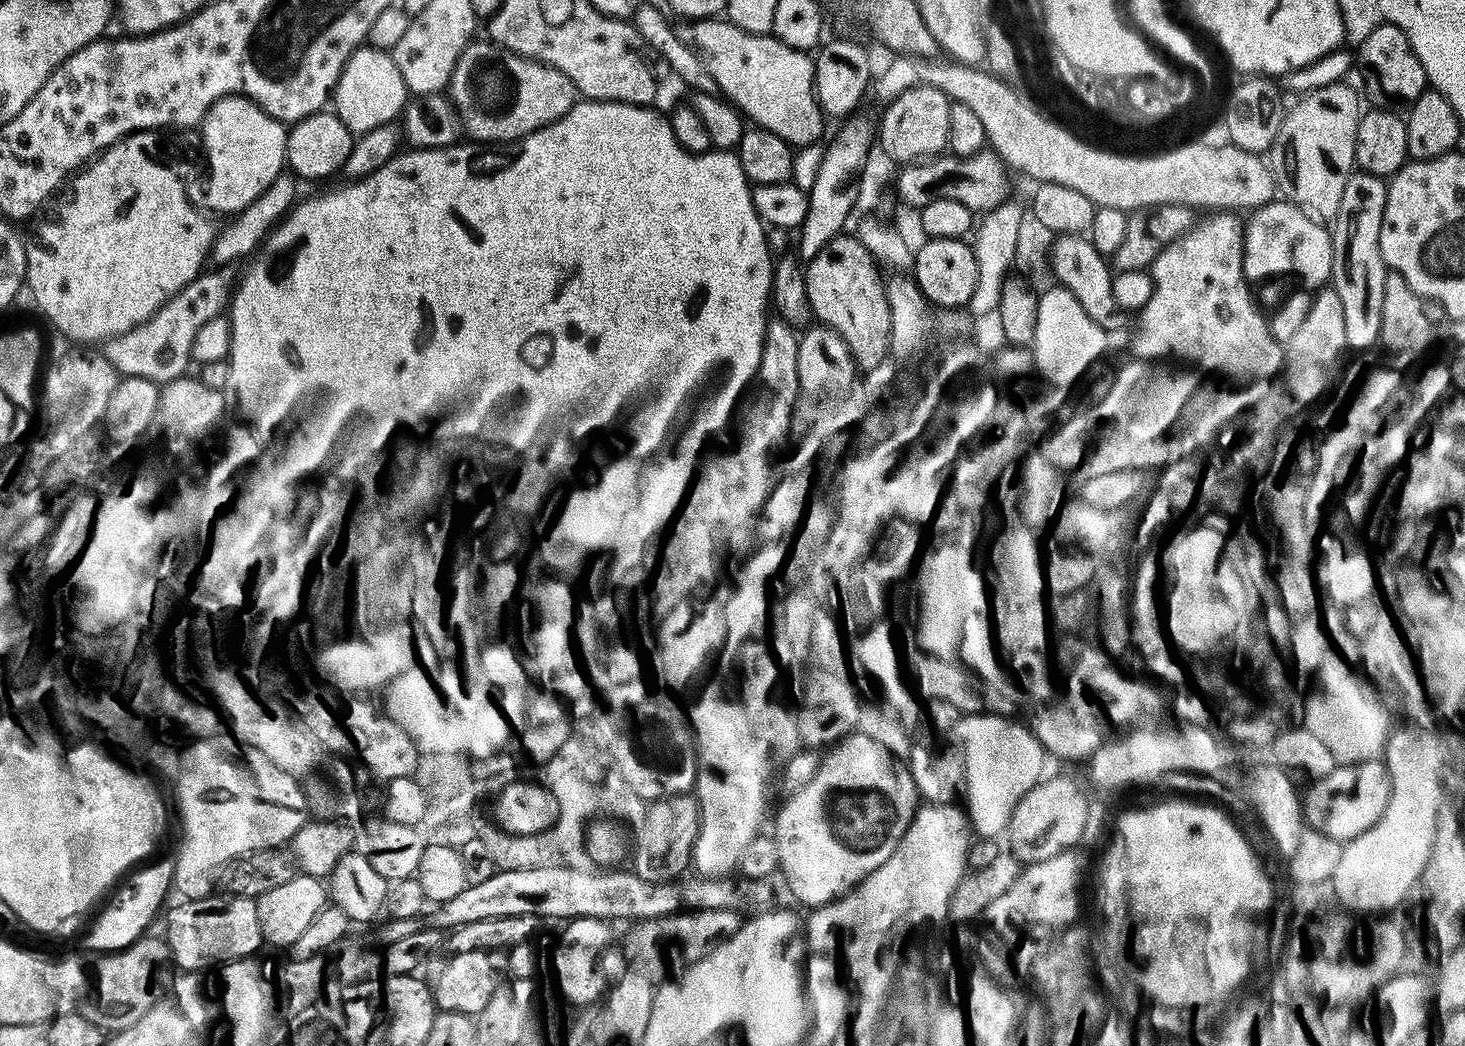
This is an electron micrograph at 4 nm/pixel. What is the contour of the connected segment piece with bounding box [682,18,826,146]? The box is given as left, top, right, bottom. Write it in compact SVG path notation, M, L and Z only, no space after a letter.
M727 18L693 20L683 26L684 40L696 52L701 64L717 83L719 95L737 112L747 117L755 127L770 130L770 134L778 134L778 138L782 138L789 146L815 145L820 140L818 138L824 132L826 117L816 102L816 96L812 93L815 65L809 53L799 52L797 48L786 46L786 42L776 39L771 34L766 36L750 34L731 24Z

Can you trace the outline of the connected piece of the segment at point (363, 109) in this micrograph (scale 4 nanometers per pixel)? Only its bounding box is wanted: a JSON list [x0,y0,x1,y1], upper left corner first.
[330,46,409,134]

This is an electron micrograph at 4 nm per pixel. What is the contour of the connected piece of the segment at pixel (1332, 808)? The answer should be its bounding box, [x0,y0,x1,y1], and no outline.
[1326,758,1393,842]

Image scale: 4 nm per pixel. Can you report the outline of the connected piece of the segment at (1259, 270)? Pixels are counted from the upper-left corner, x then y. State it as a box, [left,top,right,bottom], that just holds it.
[1243,202,1332,290]

